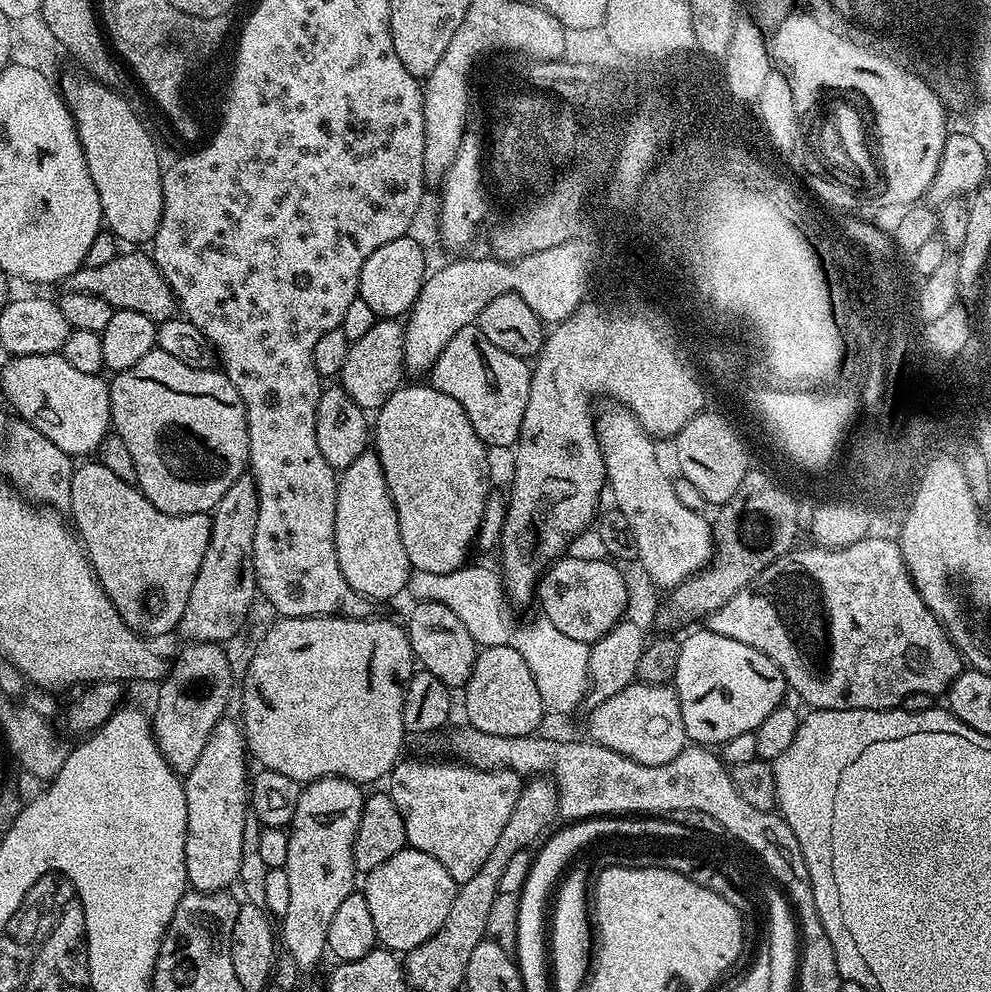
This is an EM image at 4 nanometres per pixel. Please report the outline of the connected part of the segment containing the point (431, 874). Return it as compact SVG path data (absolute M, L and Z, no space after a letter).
M407 846L394 858L386 858L363 880L362 891L374 918L377 941L393 954L407 954L438 934L446 914L450 914L450 902L454 902L458 887L457 881L446 874L442 862Z

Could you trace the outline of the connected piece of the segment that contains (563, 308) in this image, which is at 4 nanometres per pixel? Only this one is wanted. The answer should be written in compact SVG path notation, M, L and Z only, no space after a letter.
M580 244L555 248L539 256L530 254L530 259L523 263L513 262L512 266L506 266L504 260L487 259L452 260L425 279L404 324L404 366L409 373L431 373L434 362L438 362L438 354L446 350L446 342L467 324L476 324L487 304L502 294L518 294L548 326L568 320L570 314L585 303L587 296L584 295L589 295L585 283L589 251Z

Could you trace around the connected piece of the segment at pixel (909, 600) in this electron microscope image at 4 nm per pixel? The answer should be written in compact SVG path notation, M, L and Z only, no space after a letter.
M869 534L863 540L854 542L846 548L825 548L823 546L811 546L812 548L797 547L785 556L779 556L773 564L767 566L757 574L726 606L721 606L710 614L706 621L707 631L714 634L722 634L726 638L734 638L734 642L746 642L746 646L754 646L778 670L782 670L785 685L792 688L805 700L809 709L825 708L826 710L854 710L865 708L866 710L885 711L889 708L901 707L903 699L910 694L925 692L935 698L947 693L948 687L965 671L966 665L954 642L949 638L948 631L938 622L936 615L928 609L926 602L920 596L920 591L914 586L914 582L908 573L906 562L902 558L902 550L895 539L887 540L884 536Z

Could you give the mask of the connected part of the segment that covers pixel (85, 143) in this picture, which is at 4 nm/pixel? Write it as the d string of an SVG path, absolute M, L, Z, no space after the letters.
M87 75L64 76L58 80L58 87L64 97L65 104L72 110L72 121L76 124L76 133L86 158L86 166L90 170L90 178L94 182L94 190L98 190L98 202L104 215L103 223L107 231L117 241L128 246L144 246L156 235L164 199L162 198L162 163L156 148L152 145L152 136L148 128L136 117L136 112L123 100L121 93L115 88L108 88L99 80Z

